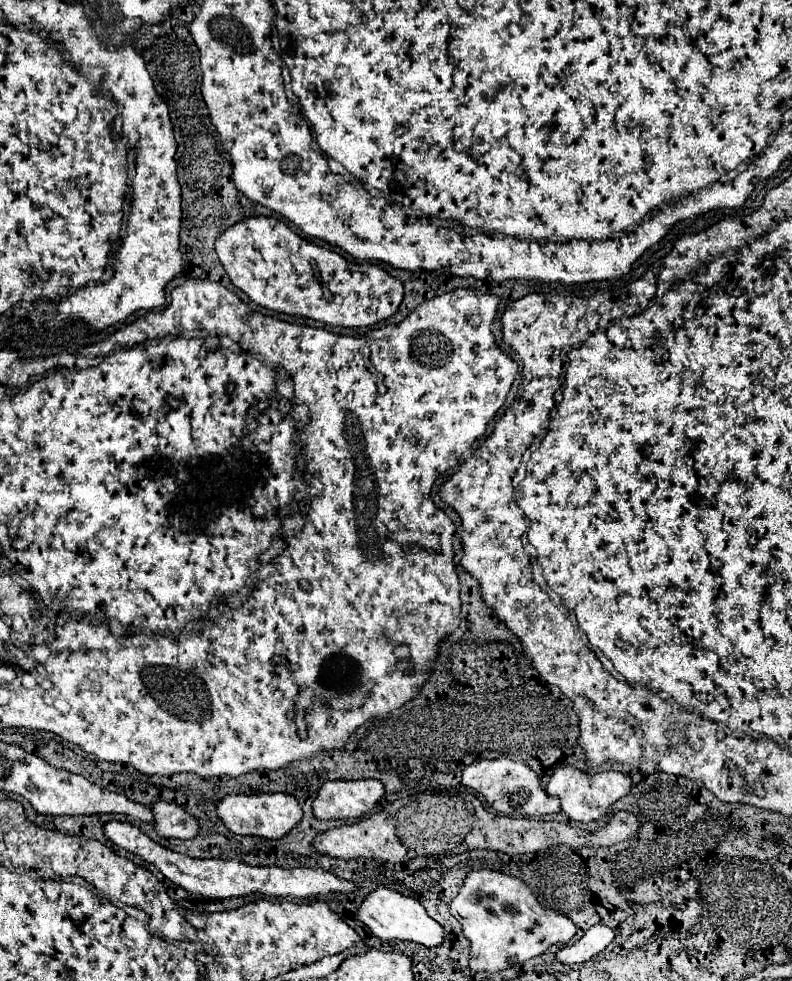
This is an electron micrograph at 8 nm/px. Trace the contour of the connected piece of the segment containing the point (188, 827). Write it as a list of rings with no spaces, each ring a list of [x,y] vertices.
[[[157,802],[153,808],[155,830],[163,838],[195,838],[199,822],[175,802]]]

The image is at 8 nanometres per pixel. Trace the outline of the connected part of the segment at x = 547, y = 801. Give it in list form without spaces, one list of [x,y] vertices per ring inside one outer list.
[[[497,758],[497,760],[479,760],[473,762],[463,770],[463,786],[473,788],[479,792],[491,808],[495,808],[501,814],[507,814],[511,818],[523,818],[523,816],[547,816],[553,812],[561,812],[561,802],[557,796],[549,796],[541,784],[539,776],[525,764],[511,762],[509,758]]]

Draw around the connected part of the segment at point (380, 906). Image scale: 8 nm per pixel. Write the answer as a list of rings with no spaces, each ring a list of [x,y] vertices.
[[[379,886],[363,900],[363,904],[359,906],[357,918],[365,926],[369,926],[371,932],[381,940],[407,940],[407,942],[423,944],[427,948],[435,948],[445,940],[443,926],[437,920],[433,920],[431,916],[427,916],[427,912],[419,900],[415,900],[411,896],[403,896],[385,886]]]

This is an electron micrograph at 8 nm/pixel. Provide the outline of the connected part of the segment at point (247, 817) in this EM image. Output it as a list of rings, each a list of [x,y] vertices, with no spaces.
[[[281,792],[267,794],[231,794],[217,804],[217,816],[223,820],[227,830],[243,836],[261,836],[261,838],[283,838],[303,816],[303,810],[295,796]]]

